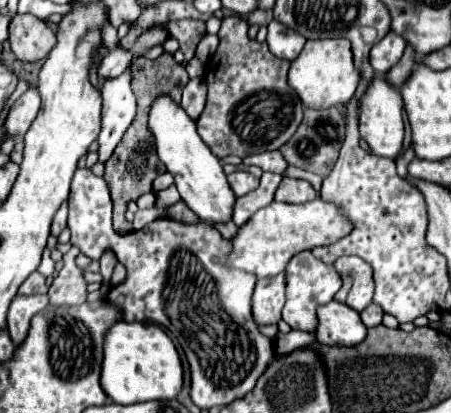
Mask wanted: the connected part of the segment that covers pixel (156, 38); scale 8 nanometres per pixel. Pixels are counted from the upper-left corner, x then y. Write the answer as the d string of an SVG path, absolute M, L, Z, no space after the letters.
M154 27L154 29L150 29L150 31L146 31L144 35L140 35L140 39L136 41L136 45L138 45L138 49L136 49L136 55L134 55L134 59L138 59L148 47L152 47L152 45L162 45L162 41L166 41L166 31L162 31L162 27Z

